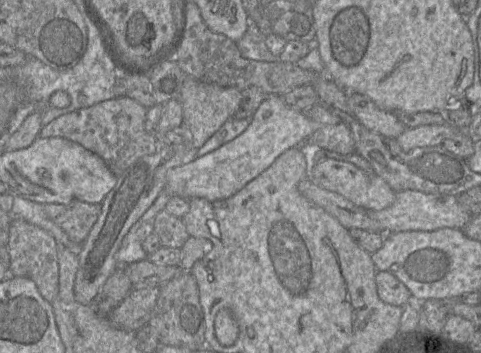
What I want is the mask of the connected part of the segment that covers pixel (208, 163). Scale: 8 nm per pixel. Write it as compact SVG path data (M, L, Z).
M267 95L241 135L213 152L170 169L164 190L170 196L185 200L203 198L214 202L233 196L270 167L282 153L302 145L317 130L317 123L305 113L289 107L282 95Z

